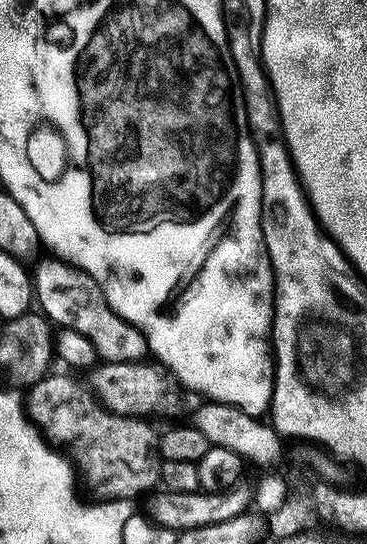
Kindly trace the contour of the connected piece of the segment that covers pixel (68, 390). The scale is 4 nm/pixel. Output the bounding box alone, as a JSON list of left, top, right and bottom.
[25,376,161,501]

